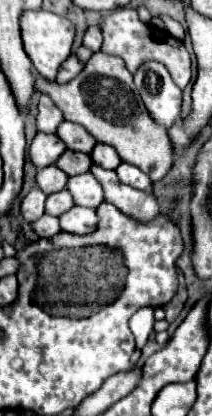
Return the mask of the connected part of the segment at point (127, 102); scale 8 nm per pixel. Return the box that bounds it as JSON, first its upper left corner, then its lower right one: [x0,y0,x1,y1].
[38,52,174,182]

